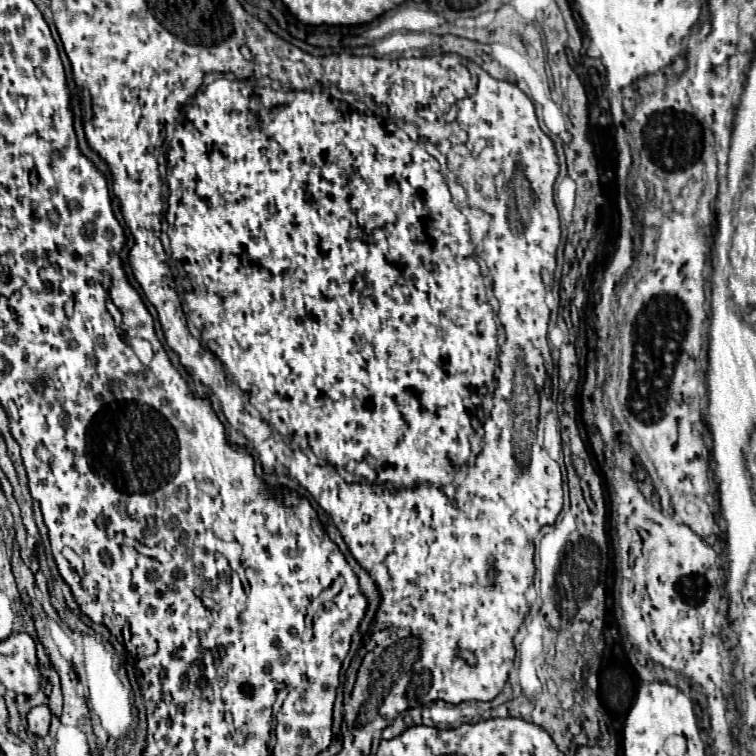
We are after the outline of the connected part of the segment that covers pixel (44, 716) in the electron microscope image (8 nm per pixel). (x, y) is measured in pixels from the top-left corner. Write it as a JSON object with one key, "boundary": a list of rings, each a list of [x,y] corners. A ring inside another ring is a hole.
{"boundary":[[[34,706],[30,712],[28,712],[28,730],[40,738],[44,738],[48,734],[48,728],[50,728],[50,710],[46,706]]]}

